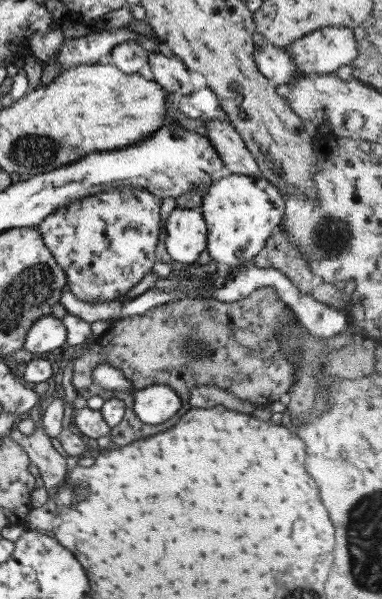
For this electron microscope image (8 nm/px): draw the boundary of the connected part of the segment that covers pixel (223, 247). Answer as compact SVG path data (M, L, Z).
M224 174L206 187L202 215L207 227L210 257L222 267L245 265L263 255L267 239L283 221L285 201L278 188L264 177Z

